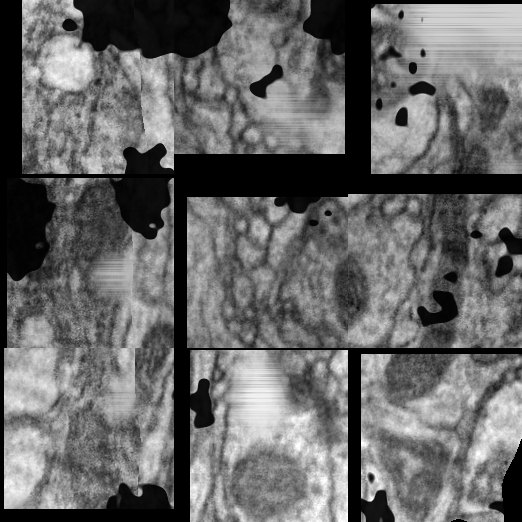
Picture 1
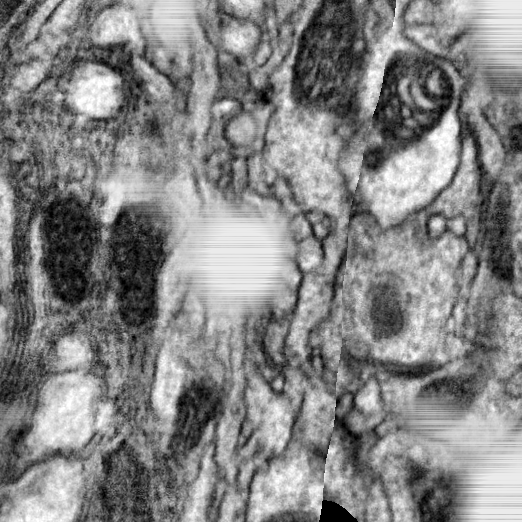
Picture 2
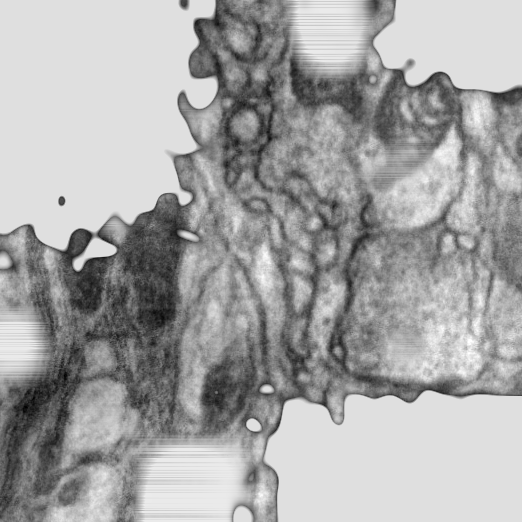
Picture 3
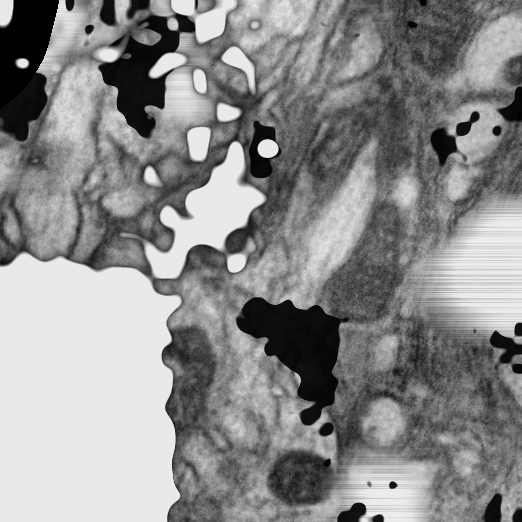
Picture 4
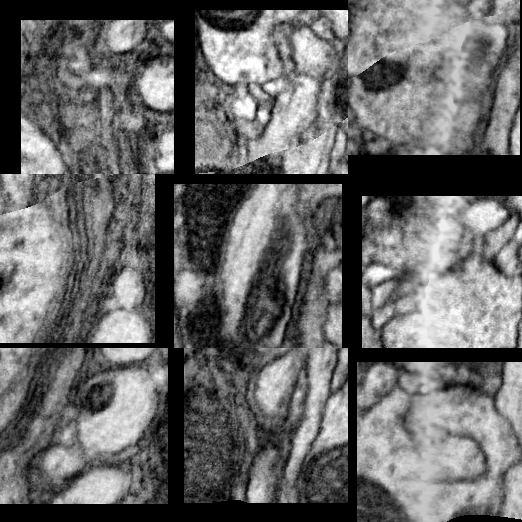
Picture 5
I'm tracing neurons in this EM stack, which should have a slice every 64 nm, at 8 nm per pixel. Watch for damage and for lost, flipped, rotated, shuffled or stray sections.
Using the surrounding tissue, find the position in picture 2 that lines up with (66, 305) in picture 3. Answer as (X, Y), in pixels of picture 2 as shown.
(50, 296)

